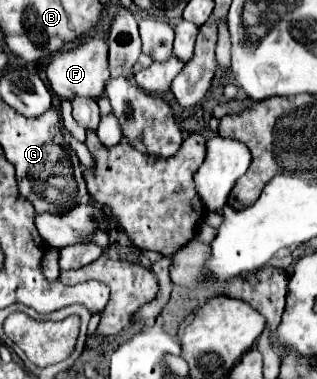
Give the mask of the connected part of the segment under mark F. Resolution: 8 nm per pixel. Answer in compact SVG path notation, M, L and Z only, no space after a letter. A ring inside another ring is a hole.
M90 37L70 51L56 53L46 67L46 75L48 75L48 83L50 83L52 91L64 99L72 99L76 95L98 99L104 93L106 79L110 77L106 55L108 55L106 39L100 39L100 37Z

